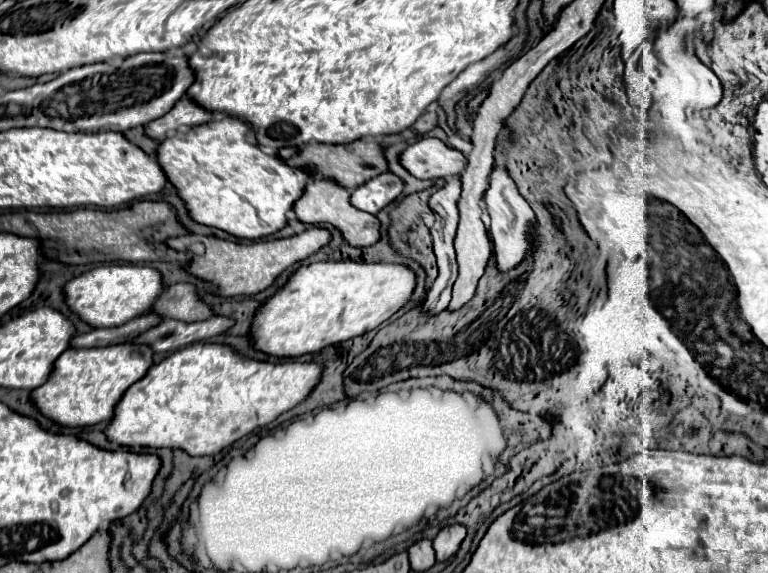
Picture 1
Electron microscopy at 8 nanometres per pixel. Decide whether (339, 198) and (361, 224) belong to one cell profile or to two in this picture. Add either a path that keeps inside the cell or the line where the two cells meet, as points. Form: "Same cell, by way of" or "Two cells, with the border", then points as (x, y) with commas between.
Same cell, by way of (348, 212)

